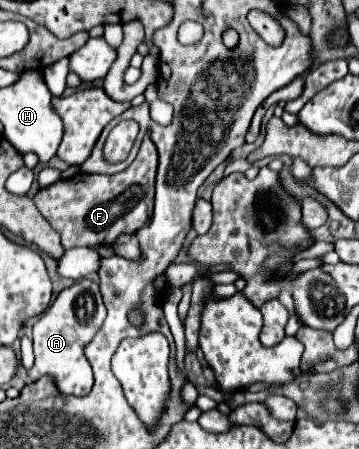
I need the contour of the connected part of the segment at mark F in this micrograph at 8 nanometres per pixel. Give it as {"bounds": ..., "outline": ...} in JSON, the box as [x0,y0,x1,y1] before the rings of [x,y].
{"bounds":[34,135,158,249],"outline":[[[146,135],[134,163],[116,175],[76,173],[76,177],[62,179],[34,195],[38,211],[60,233],[64,249],[112,245],[124,233],[136,233],[148,225],[154,207],[154,183],[158,169],[158,153],[152,139]]]}

